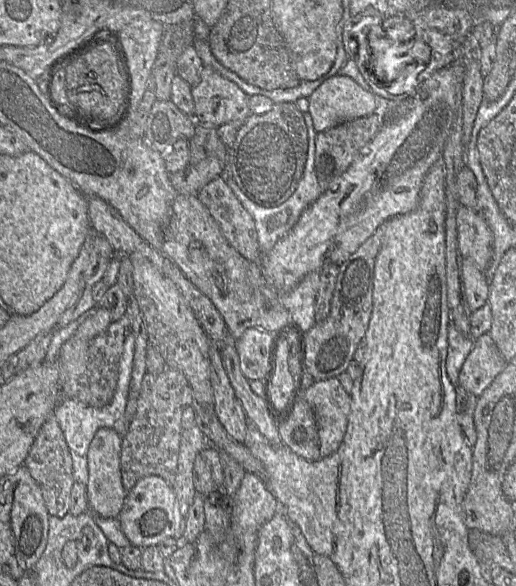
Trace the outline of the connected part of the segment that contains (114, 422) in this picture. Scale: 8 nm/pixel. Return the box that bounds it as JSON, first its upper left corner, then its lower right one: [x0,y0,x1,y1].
[54,331,135,485]

